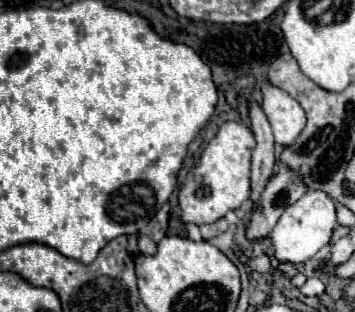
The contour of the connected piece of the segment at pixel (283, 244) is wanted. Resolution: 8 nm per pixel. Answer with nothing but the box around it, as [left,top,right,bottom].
[273,190,337,264]

